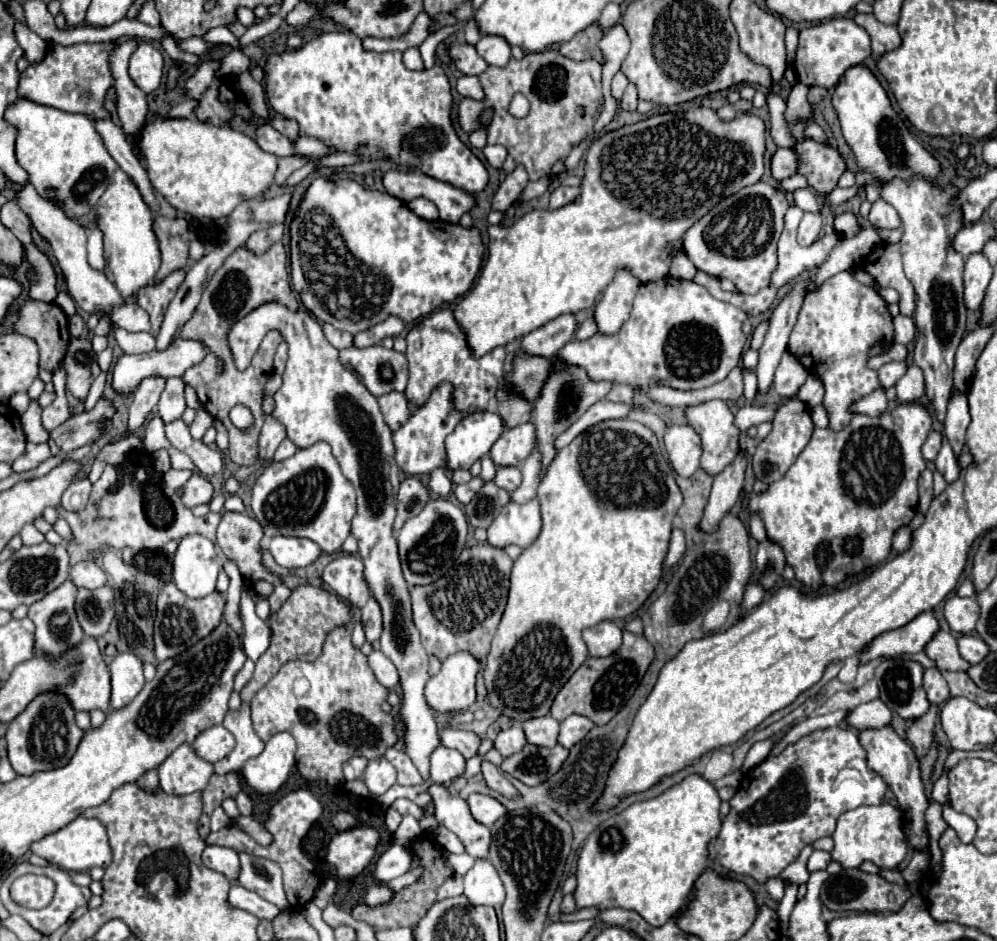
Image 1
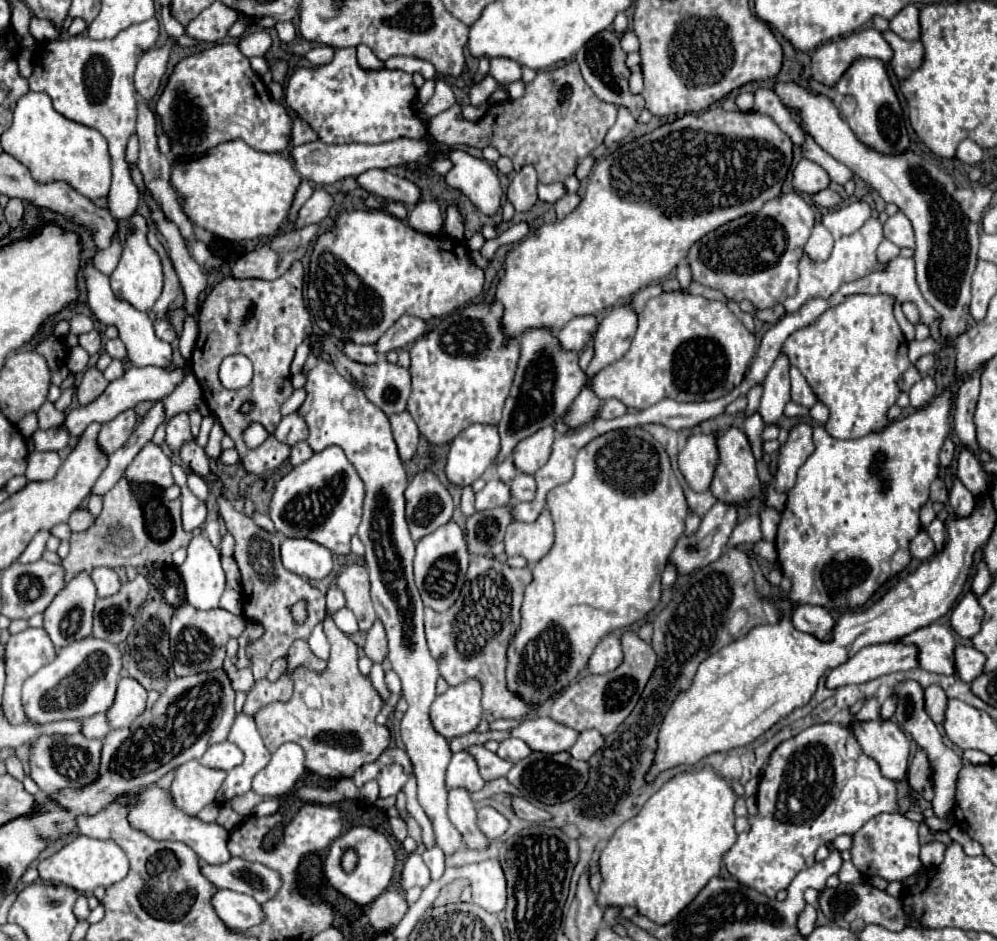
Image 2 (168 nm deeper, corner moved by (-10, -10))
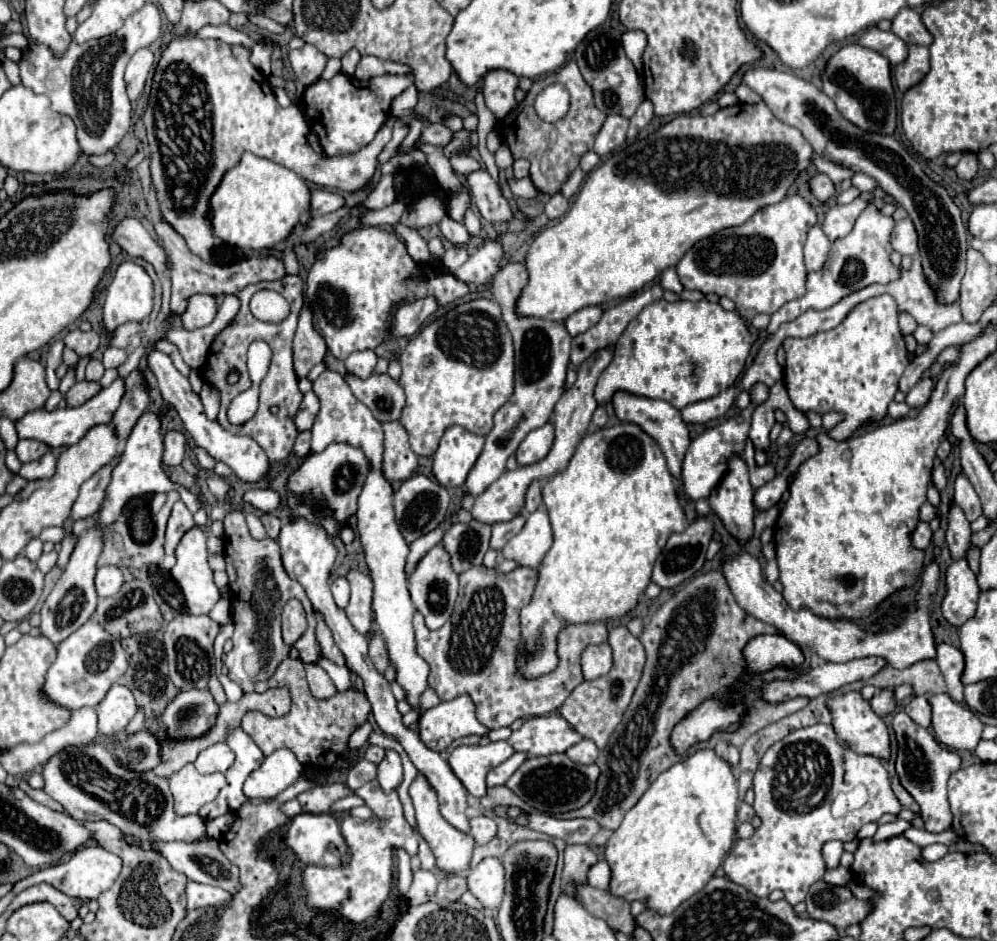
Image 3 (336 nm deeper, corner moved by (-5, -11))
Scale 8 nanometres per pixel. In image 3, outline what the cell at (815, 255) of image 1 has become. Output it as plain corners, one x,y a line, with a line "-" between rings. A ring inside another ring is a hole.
873,203
865,207
865,211
857,217
853,229
849,235
833,241
833,247
829,251
827,263
821,267
821,271
809,273
807,275
807,293
801,299
785,303
779,311
771,315
771,323
767,325
767,335
777,331
781,323
793,321
807,309
827,309
835,303
839,303
845,295
851,295
867,285
873,283
889,283
893,279
899,279
899,267
895,267
889,261
889,255
893,253
891,249
891,233
893,233
893,217
883,215

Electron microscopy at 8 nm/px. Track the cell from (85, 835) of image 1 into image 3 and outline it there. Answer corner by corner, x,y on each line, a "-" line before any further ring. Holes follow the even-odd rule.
83,847
83,849
77,849
69,861
65,863
59,863
59,865
53,865
53,867
45,867
33,875
29,875
27,879
19,881
15,885
15,891
23,891
31,885
37,885
37,883
49,883
53,885
55,889
59,889
61,893
73,897
73,899
79,899
79,901
91,901
91,899
97,899
103,891
107,891
117,875
121,873
121,859
109,851
105,851
103,847

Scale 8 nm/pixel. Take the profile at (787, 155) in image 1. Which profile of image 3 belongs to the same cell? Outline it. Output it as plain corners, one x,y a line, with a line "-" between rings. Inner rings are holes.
819,173
819,175
815,175
813,179
811,179
811,193
819,199
819,201
823,201
823,203
827,203
833,195
835,195
835,185
833,185
833,181
825,175
825,173

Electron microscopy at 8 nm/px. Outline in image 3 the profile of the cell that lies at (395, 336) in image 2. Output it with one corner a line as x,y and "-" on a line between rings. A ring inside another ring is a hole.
423,297
413,303
405,303
395,313
395,321
387,331
389,337
411,337
419,331
423,321
437,311
439,303
433,297

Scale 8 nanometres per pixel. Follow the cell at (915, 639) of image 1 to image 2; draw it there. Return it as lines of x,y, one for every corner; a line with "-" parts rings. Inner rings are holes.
886,642
862,648
852,660
834,668
826,676
828,688
846,684
864,684
878,676
912,670
918,666
918,648
906,646
904,642

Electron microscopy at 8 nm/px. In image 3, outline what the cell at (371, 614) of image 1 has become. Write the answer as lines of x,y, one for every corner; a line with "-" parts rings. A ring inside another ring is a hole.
373,629
373,637
369,639
369,657
371,657
373,665
377,667
377,671
385,673
385,669
389,667
389,655
387,655
387,649
385,649
385,641
377,633
377,629

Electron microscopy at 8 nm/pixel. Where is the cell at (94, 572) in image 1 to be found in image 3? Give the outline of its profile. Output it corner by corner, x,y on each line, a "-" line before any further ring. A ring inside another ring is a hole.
99,567
97,569
97,577
95,577
95,587
97,587
97,595
99,597
111,597
115,595
121,585
125,583
123,573
119,567

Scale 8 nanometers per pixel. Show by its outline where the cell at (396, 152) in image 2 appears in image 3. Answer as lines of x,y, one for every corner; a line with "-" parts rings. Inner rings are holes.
431,123
431,125
427,125
423,129
423,137
417,141
417,145
423,141
423,143
445,147
451,139
453,139
453,131
447,125
443,125
443,123

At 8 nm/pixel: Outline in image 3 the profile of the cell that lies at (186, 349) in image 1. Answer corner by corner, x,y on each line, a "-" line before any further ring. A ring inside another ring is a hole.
117,379
113,381
107,389
101,389
99,395
91,397
87,403
79,405
79,407
65,407
57,408
55,411
45,411
45,409
37,409
37,411
31,411
27,413
23,419
19,419
15,423
17,427
17,435
19,439
35,439
35,441
41,441
45,445
49,445
51,449
55,447
67,447
67,445
73,445
77,443
85,431
89,431
91,427
99,425
99,423
111,423
117,407
119,407
119,401
125,393
125,385
123,385
123,379

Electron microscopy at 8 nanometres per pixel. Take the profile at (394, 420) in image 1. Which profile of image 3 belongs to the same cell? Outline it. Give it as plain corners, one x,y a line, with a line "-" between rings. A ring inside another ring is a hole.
389,421
383,425
383,465
381,471
389,483
405,481
417,471
417,455
411,451
407,431
399,421

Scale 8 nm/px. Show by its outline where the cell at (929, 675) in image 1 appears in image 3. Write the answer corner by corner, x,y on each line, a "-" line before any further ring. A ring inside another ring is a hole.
915,695
905,707
903,711
921,727
931,727
931,705
927,701
925,695

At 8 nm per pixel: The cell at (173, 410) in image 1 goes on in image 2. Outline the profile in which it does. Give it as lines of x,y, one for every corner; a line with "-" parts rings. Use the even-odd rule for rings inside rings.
180,412
176,416
172,416
166,424
166,444
170,446
170,450
178,452
180,446
188,440
192,440
192,432
190,432
190,418
188,412

